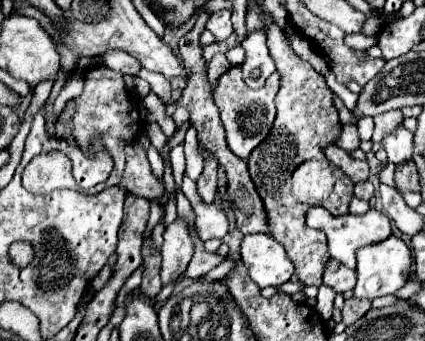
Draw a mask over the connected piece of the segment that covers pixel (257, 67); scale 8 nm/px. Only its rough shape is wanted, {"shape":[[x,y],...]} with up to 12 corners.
{"shape":[[254,30],[242,40],[244,82],[260,88],[276,70],[266,34]]}

